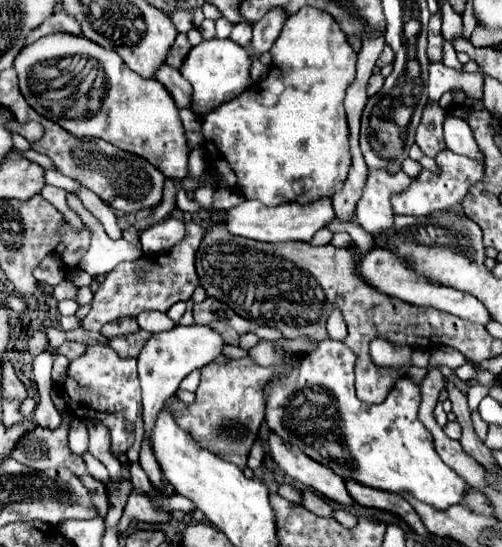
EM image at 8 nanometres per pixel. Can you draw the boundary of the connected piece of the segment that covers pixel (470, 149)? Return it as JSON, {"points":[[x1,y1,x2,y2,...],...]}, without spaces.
{"points":[[447,114,445,122,443,122,443,136,445,136,445,144,449,150,467,154,467,156,477,158,477,160,483,158,481,150,477,148,477,142,473,140,472,130,466,121]]}

